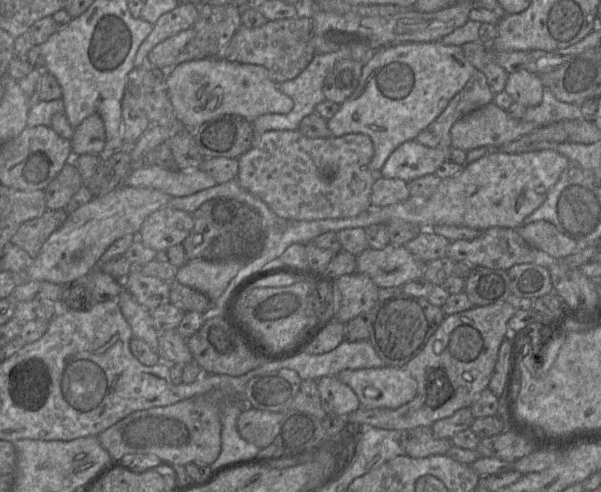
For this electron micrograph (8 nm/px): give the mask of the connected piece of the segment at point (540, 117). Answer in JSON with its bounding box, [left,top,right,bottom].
[523,87,581,126]

